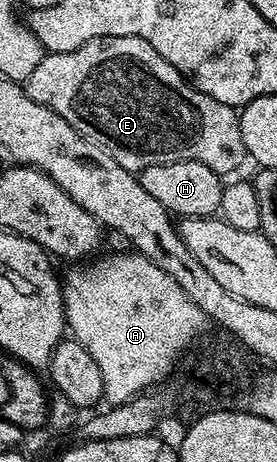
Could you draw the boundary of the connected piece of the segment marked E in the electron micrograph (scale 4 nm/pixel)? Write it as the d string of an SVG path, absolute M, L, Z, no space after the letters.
M106 36L82 44L74 52L45 53L42 64L30 72L26 89L30 100L58 112L66 124L114 156L122 168L133 172L154 164L194 160L206 164L216 174L227 176L246 162L237 107L222 104L222 100L195 90L188 79L138 36Z

